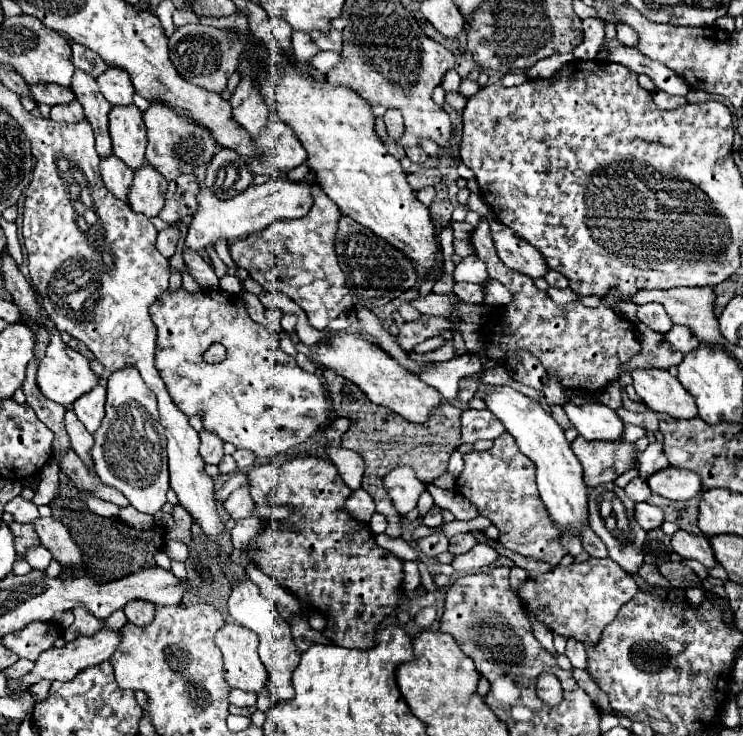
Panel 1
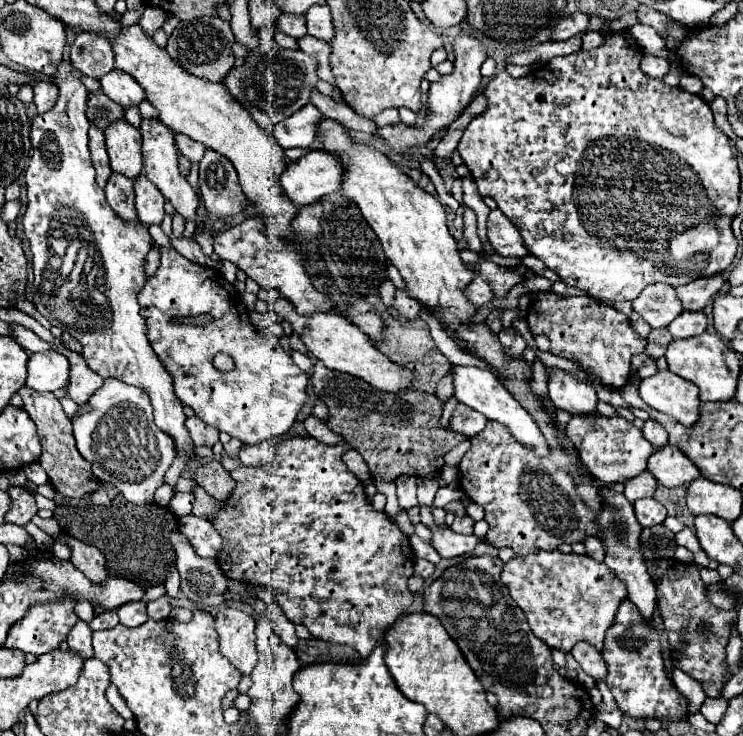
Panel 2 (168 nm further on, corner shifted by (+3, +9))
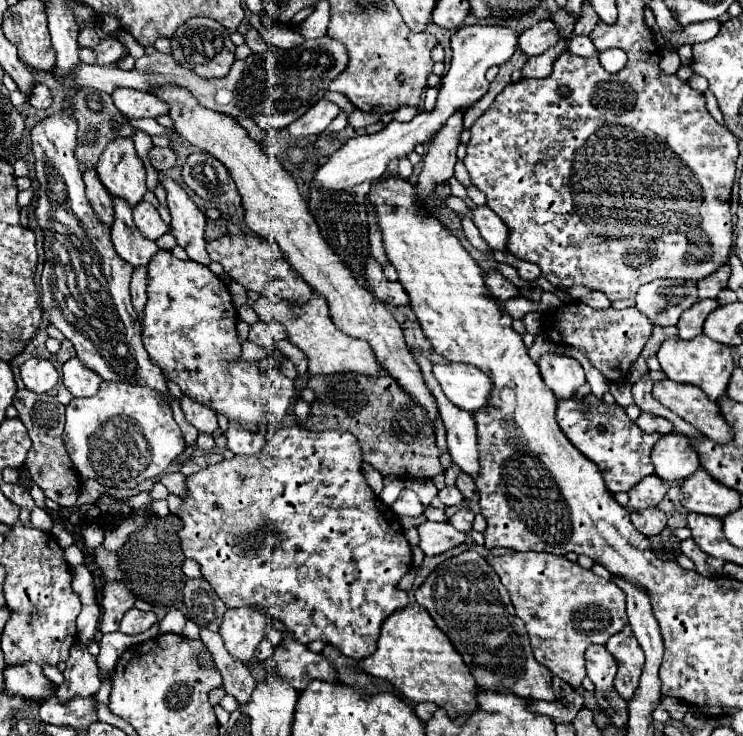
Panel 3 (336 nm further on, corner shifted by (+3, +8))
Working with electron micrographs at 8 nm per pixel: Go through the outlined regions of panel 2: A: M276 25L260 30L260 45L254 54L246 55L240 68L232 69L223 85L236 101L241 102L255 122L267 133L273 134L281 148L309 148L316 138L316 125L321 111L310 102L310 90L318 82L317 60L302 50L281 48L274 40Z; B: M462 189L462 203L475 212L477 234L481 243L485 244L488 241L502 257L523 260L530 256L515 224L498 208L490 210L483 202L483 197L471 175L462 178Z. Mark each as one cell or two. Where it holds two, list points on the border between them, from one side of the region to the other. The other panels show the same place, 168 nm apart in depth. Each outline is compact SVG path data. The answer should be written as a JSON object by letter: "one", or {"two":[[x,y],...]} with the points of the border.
{"A":{"two":[[309,102],[279,121],[272,128],[273,133]]},"B":{"two":[[490,210],[486,217],[486,235],[488,240]]}}

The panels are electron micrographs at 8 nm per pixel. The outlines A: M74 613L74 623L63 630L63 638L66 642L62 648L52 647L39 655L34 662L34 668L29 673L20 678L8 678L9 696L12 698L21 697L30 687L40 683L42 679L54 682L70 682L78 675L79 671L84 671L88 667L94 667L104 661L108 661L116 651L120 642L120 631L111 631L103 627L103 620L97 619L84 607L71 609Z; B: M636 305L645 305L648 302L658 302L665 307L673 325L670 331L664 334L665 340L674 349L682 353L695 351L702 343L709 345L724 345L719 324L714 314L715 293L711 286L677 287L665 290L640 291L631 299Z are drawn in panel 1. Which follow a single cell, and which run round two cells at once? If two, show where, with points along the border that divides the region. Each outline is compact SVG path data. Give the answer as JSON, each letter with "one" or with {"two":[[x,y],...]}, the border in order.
{"A":{"two":[[102,627],[92,635],[74,637],[66,643]]},"B":{"two":[[675,324],[685,325],[701,343]]}}

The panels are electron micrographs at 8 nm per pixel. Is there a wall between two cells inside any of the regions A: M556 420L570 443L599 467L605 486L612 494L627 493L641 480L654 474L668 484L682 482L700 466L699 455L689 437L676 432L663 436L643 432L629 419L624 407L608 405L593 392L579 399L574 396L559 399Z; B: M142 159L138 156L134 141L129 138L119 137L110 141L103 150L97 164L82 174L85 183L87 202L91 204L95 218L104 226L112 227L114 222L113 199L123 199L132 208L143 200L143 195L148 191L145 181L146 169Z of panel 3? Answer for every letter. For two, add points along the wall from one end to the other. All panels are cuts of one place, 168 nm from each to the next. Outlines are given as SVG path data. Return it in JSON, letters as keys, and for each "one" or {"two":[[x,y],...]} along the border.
{"A":{"two":[[661,435],[652,446],[650,453],[650,461],[654,466],[655,473]]},"B":{"two":[[94,167],[98,180],[113,198]]}}

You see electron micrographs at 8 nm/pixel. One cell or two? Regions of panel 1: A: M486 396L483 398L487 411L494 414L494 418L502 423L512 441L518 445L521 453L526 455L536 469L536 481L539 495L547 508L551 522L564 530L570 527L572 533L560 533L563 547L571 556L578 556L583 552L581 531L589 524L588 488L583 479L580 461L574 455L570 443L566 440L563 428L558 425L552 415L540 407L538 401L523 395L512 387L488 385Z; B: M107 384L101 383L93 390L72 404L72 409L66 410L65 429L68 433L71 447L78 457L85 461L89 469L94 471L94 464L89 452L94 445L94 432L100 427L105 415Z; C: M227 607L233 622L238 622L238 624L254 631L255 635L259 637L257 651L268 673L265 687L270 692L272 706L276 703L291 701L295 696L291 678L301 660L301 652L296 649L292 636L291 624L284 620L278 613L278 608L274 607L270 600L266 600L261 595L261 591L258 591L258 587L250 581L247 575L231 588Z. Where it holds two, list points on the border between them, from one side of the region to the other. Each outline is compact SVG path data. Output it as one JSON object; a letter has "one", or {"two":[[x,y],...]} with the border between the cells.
{"A":"one","B":{"two":[[72,409],[75,416],[92,434]]},"C":"one"}

